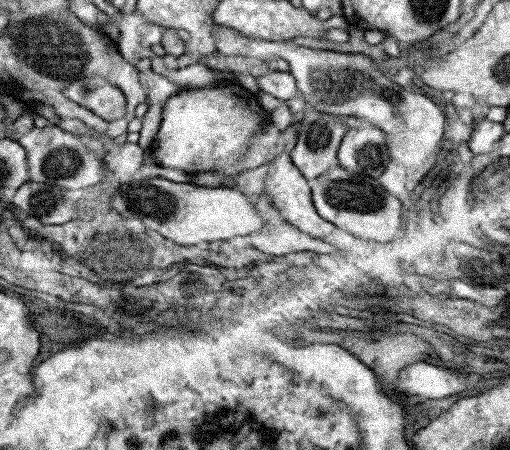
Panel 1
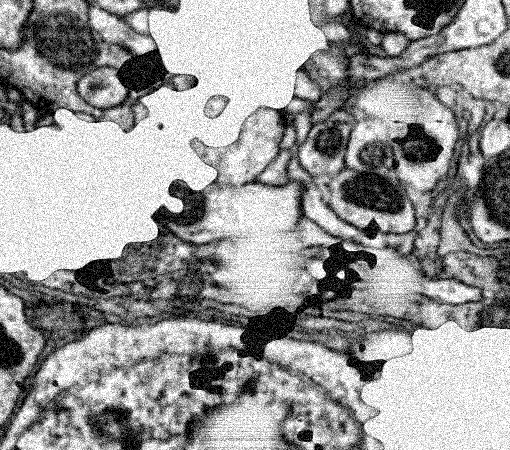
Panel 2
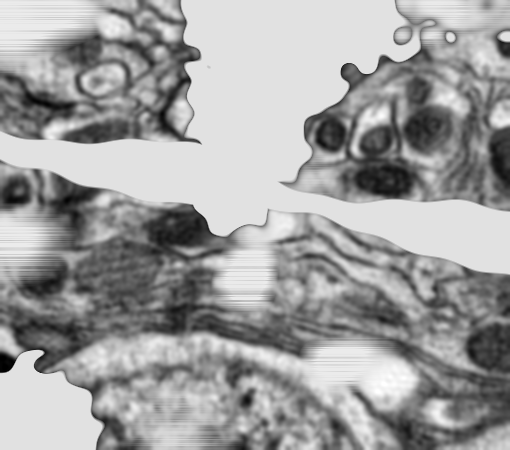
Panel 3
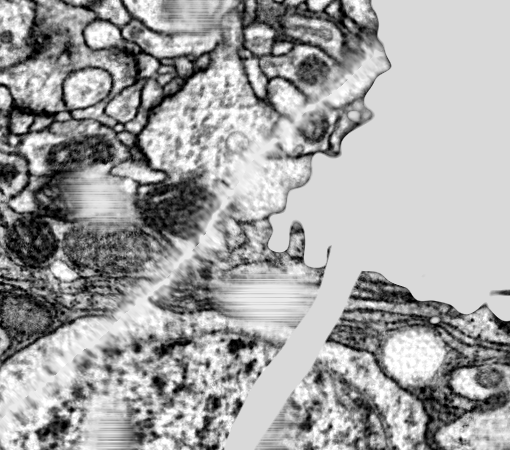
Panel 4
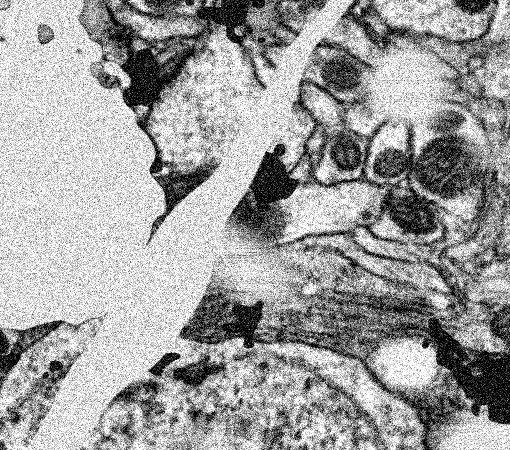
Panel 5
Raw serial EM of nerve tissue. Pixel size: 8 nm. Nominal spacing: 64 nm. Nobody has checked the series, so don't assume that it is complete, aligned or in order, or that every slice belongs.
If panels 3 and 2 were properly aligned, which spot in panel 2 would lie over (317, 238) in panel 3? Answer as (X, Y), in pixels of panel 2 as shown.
(320, 228)

